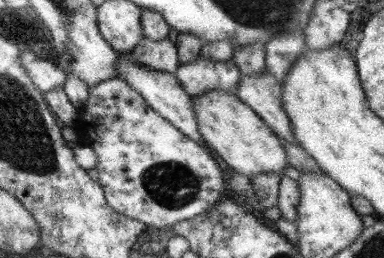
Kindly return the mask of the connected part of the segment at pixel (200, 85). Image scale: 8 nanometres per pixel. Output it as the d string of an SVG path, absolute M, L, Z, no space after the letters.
M198 56L193 62L180 64L175 76L192 97L208 90L221 90L235 95L242 72L232 61L215 62Z

